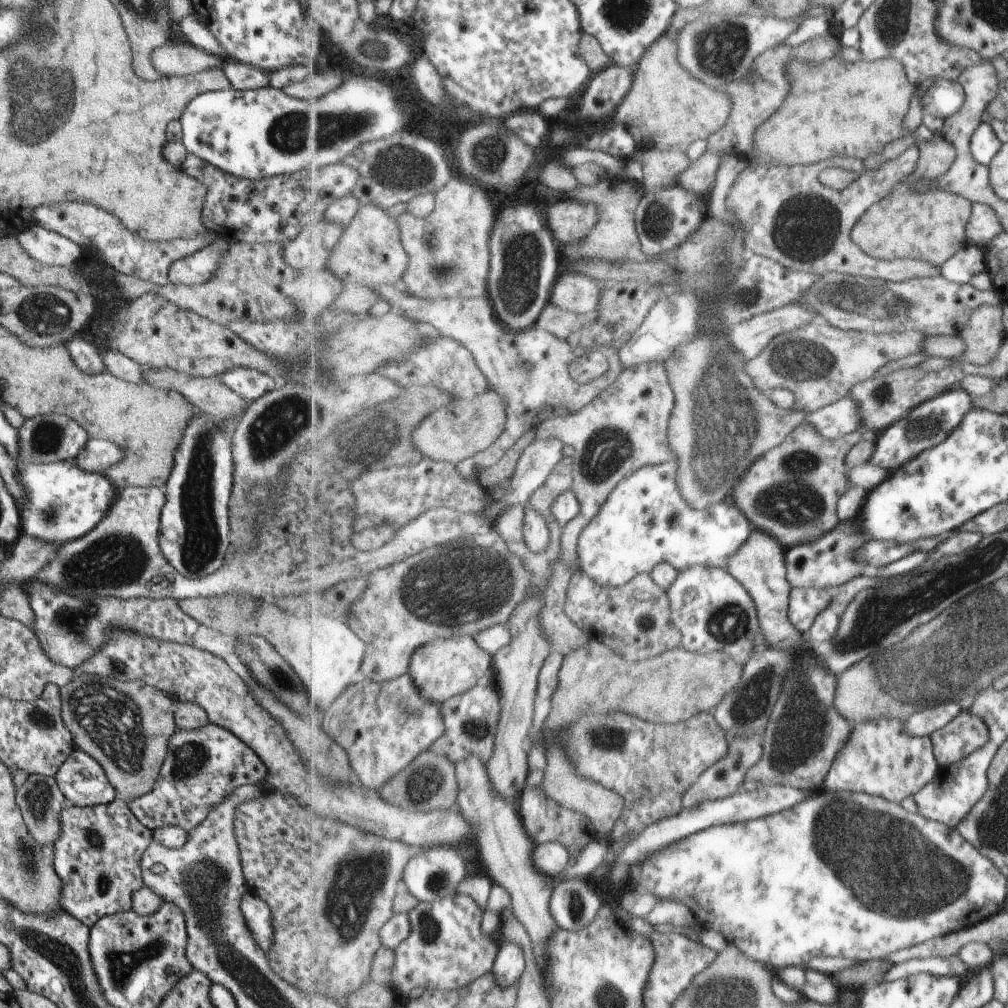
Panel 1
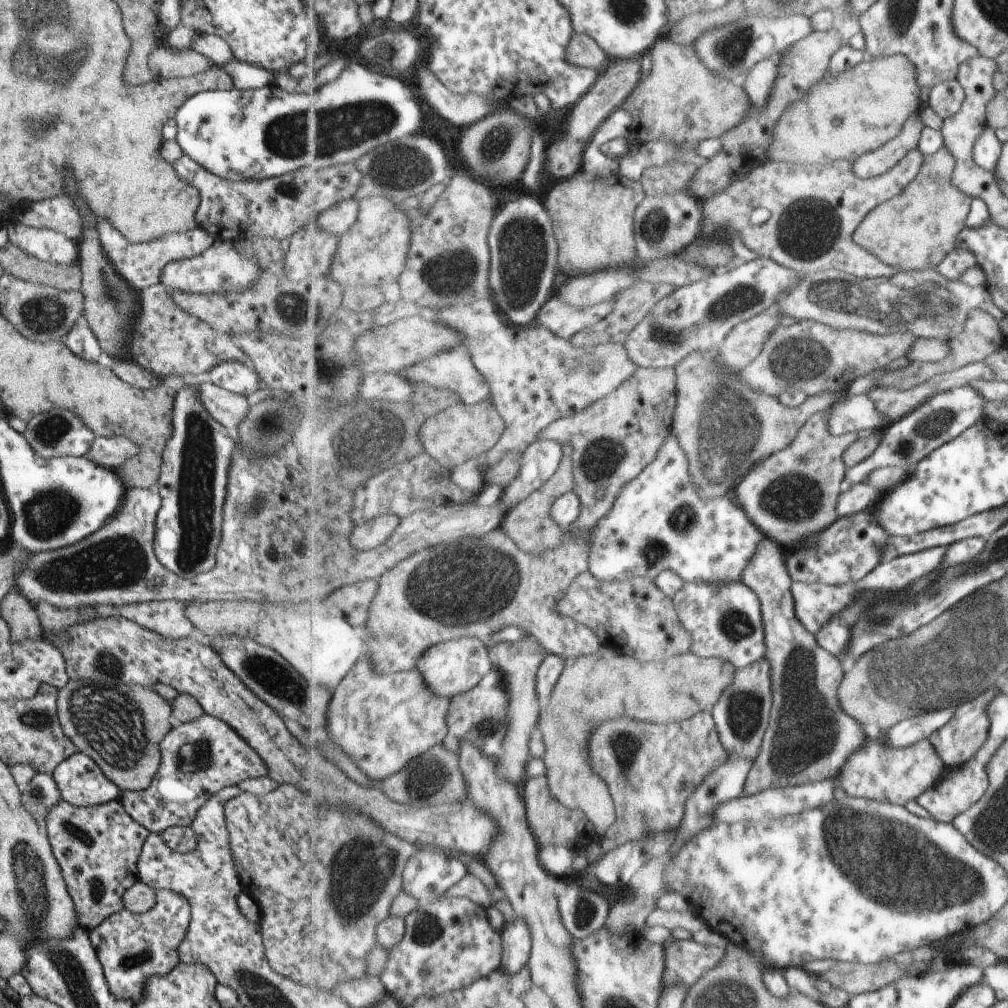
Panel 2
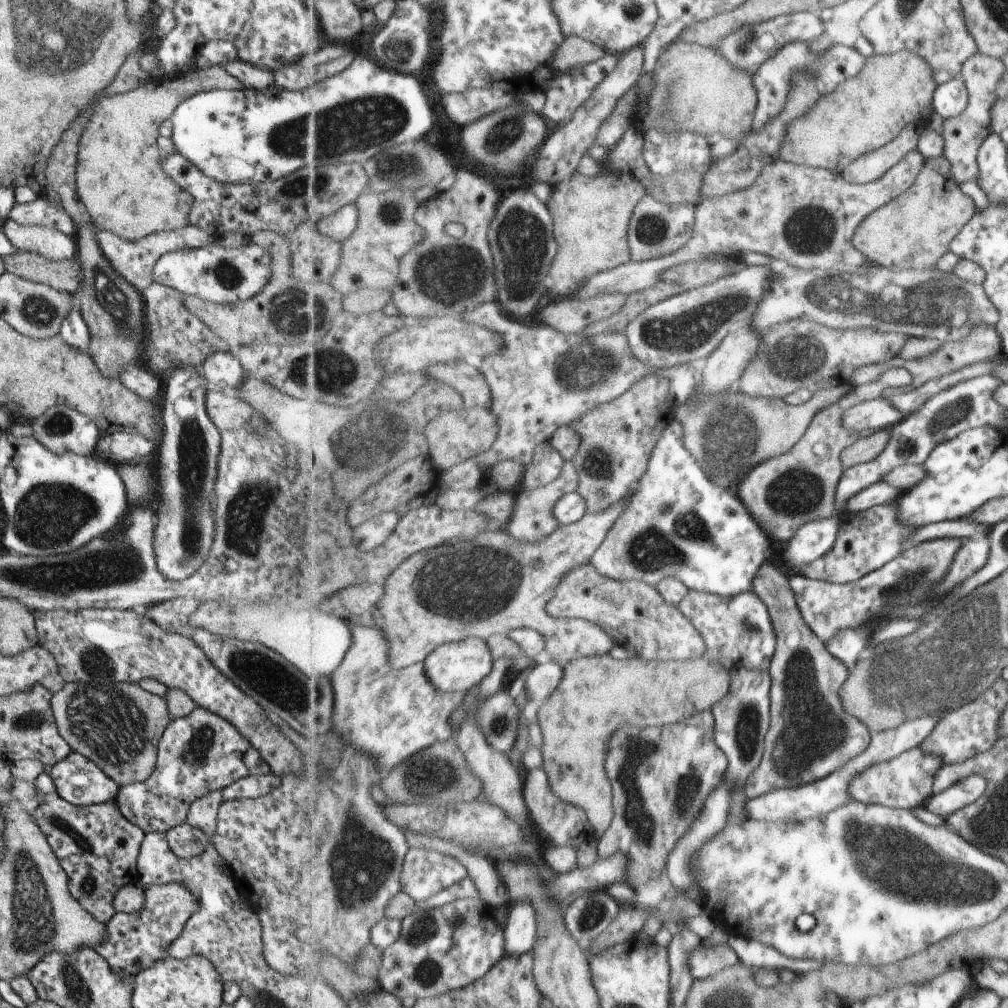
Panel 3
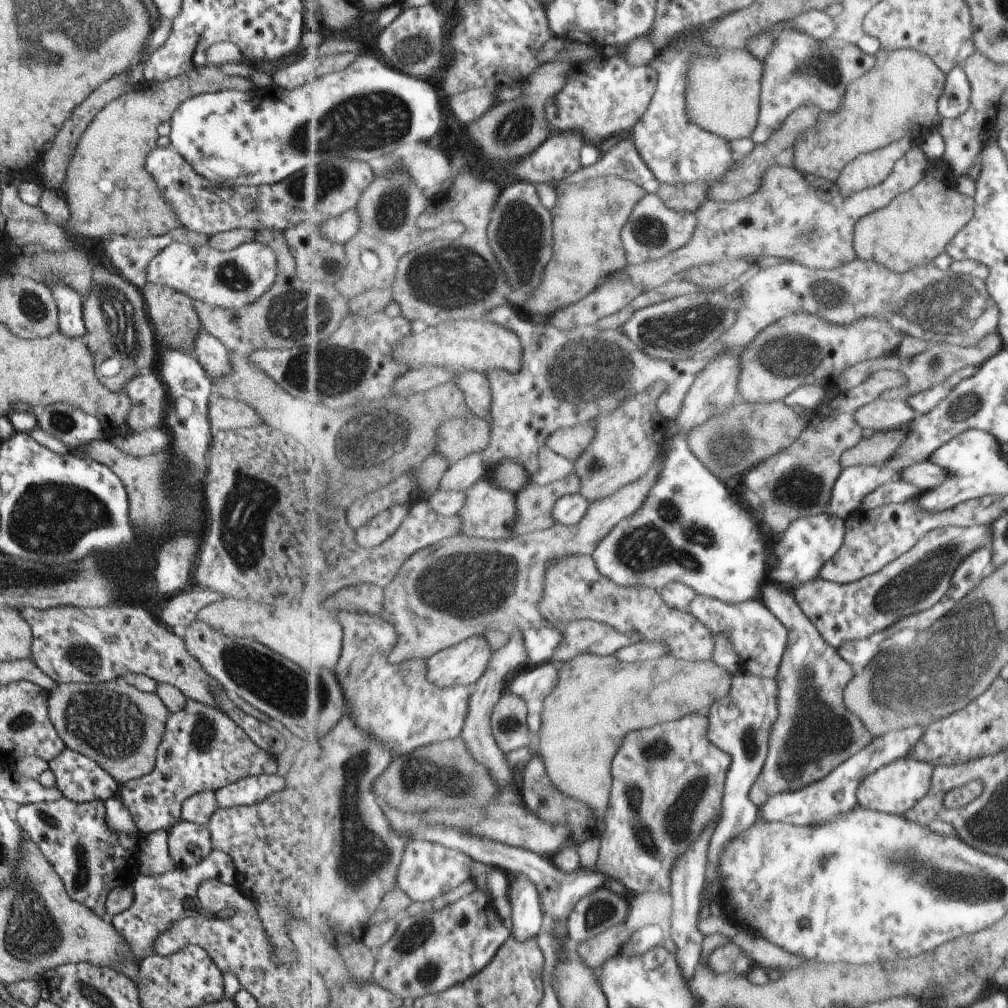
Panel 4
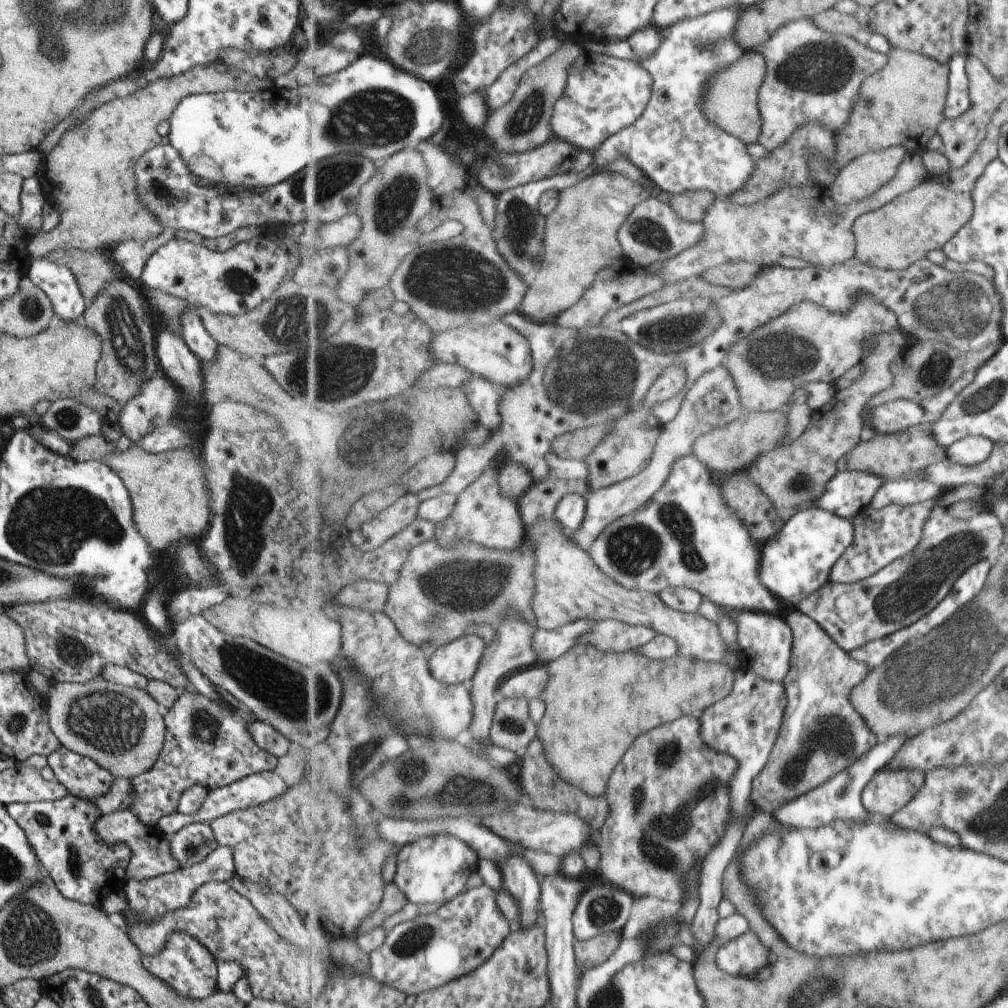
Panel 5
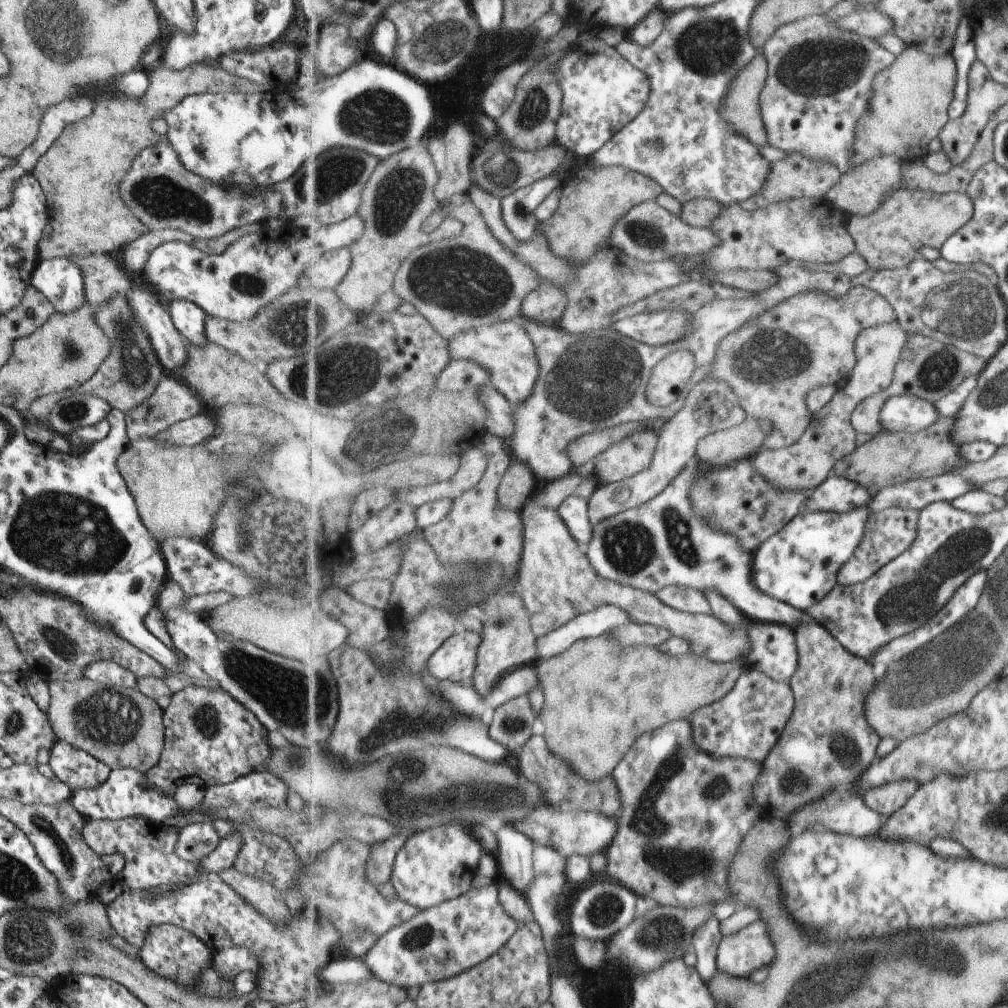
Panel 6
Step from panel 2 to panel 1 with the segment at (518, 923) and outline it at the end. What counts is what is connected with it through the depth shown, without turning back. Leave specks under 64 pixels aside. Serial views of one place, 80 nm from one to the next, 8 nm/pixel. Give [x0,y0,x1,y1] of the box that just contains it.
[492,941,527,989]

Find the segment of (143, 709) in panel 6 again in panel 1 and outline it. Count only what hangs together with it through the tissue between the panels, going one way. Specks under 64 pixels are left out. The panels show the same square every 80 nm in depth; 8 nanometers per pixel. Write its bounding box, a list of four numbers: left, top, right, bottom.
[59,672,178,800]

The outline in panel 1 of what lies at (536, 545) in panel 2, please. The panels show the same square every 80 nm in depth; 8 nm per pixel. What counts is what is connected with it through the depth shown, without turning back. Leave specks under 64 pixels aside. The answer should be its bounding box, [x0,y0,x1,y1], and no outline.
[486,457,574,803]

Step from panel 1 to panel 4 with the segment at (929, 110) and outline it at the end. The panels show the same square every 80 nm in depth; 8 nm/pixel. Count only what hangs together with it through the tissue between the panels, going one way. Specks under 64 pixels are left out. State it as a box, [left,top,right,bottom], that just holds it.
[938,66,972,119]

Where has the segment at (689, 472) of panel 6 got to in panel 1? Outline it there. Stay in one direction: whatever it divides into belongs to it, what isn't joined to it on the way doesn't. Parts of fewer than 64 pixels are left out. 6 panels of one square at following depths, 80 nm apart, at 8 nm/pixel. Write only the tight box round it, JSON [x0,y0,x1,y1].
[578,454,754,587]

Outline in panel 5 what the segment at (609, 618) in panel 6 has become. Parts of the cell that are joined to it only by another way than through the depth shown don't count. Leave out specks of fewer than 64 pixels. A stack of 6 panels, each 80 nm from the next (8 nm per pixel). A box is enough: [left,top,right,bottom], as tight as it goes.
[534,621,597,662]

